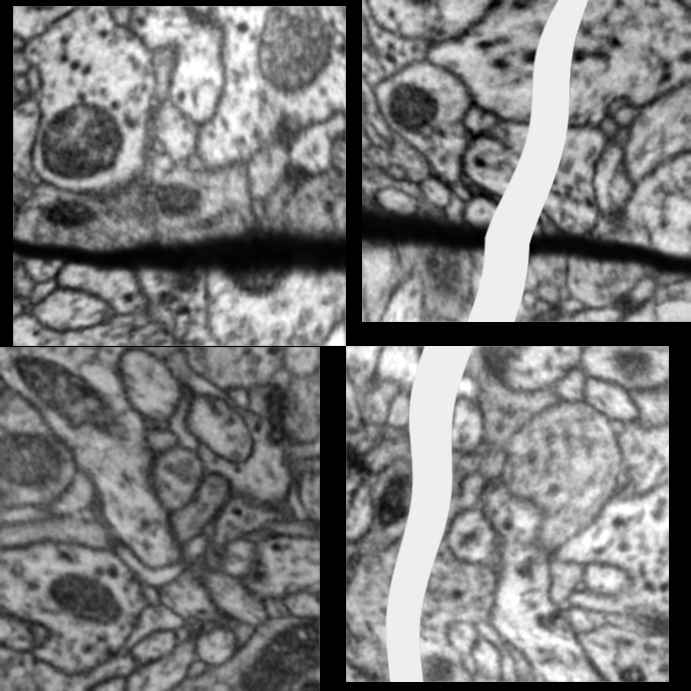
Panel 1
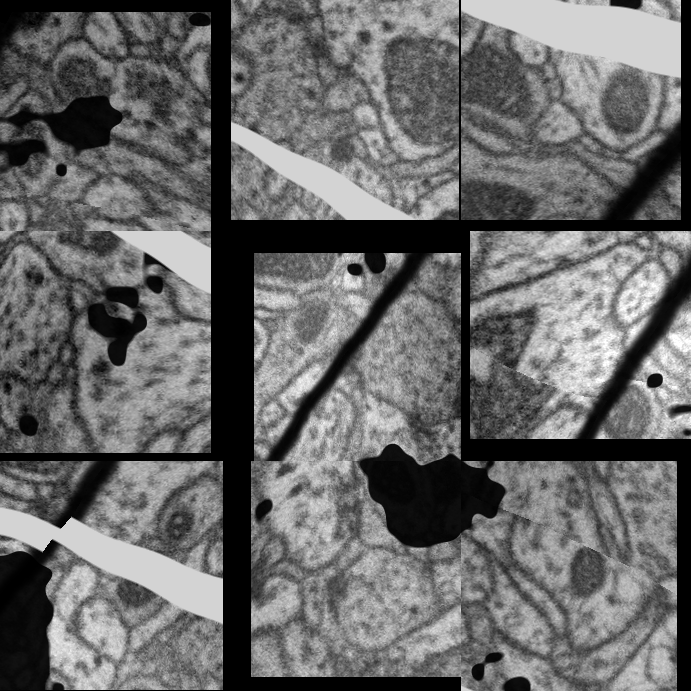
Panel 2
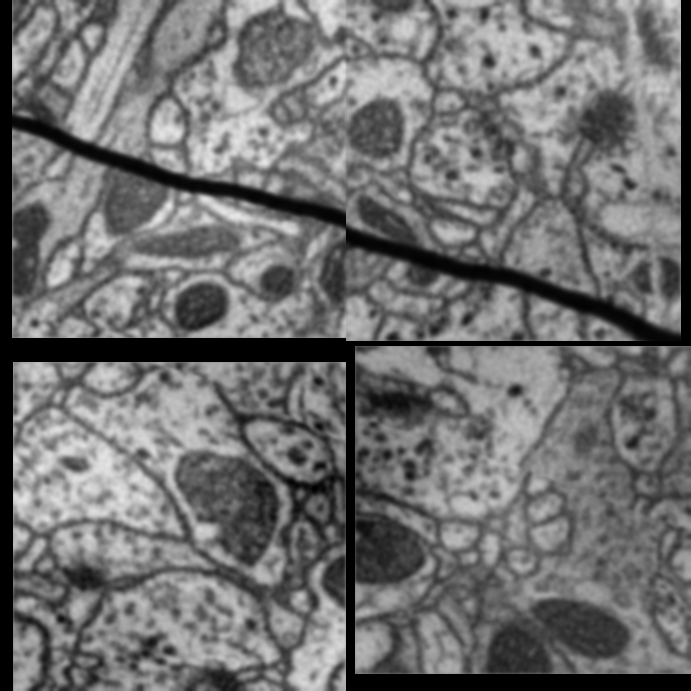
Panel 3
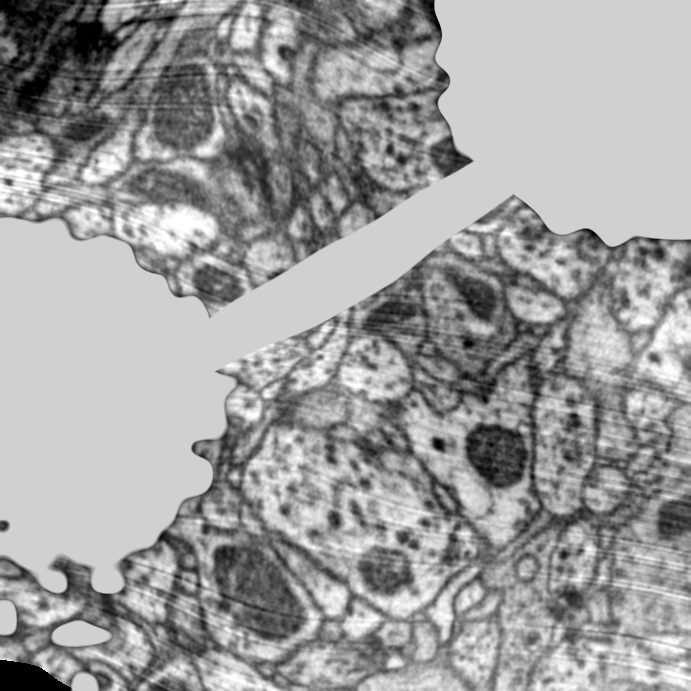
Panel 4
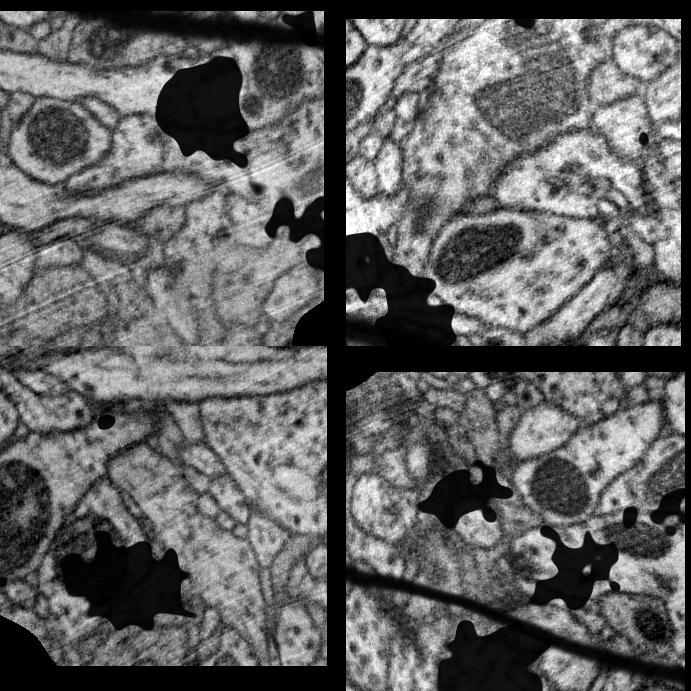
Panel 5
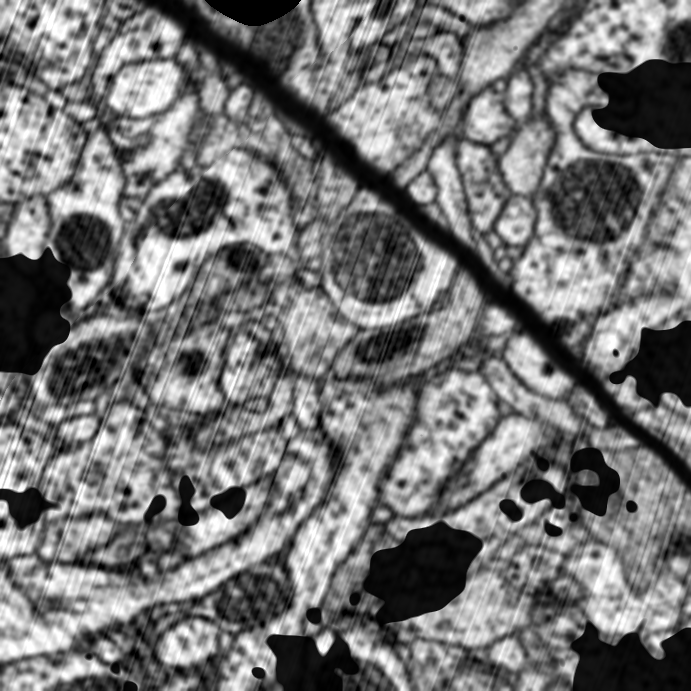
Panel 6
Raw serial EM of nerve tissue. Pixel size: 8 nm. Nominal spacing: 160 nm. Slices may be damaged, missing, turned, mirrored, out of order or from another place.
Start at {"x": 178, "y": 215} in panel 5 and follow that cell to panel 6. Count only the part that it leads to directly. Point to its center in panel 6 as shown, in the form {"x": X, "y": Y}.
{"x": 626, "y": 389}

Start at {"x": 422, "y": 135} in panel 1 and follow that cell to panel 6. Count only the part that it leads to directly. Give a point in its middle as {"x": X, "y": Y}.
{"x": 379, "y": 126}

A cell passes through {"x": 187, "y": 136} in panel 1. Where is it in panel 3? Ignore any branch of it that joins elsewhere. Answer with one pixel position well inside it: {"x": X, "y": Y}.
{"x": 169, "y": 162}

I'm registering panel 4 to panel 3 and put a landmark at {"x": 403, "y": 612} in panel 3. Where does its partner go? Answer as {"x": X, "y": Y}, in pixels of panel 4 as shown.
{"x": 270, "y": 670}

